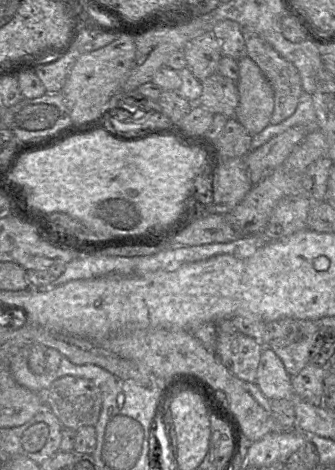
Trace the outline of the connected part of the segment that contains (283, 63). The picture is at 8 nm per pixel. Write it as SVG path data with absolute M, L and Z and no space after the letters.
M242 27L247 56L260 68L274 91L274 111L270 124L278 125L294 114L303 93L297 68L283 58L253 29Z

